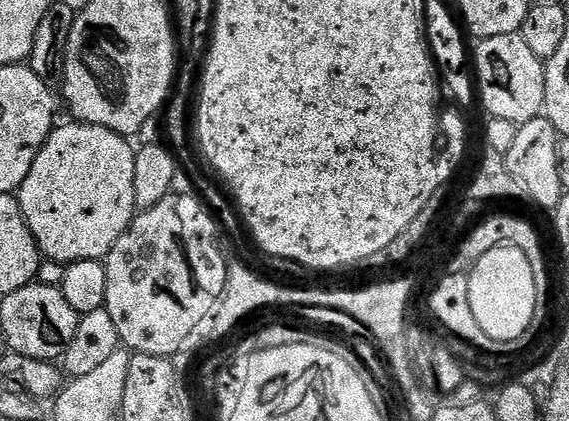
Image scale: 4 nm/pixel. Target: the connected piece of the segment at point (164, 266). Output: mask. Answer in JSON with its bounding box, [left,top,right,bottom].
[105,196,213,359]

